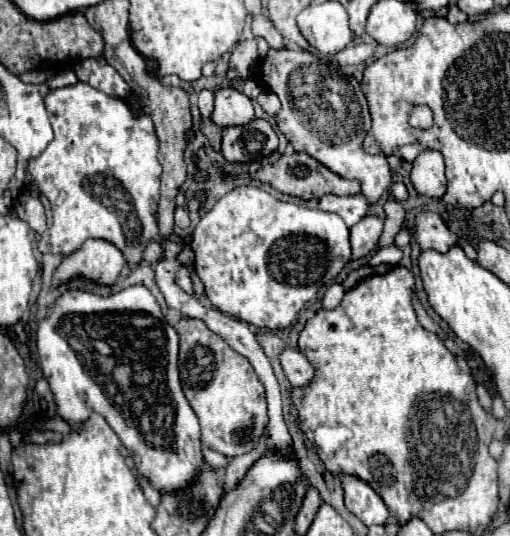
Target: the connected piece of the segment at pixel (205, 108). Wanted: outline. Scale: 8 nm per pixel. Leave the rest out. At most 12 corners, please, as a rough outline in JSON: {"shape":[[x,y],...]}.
{"shape":[[199,92],[201,118],[209,118],[213,94]]}

